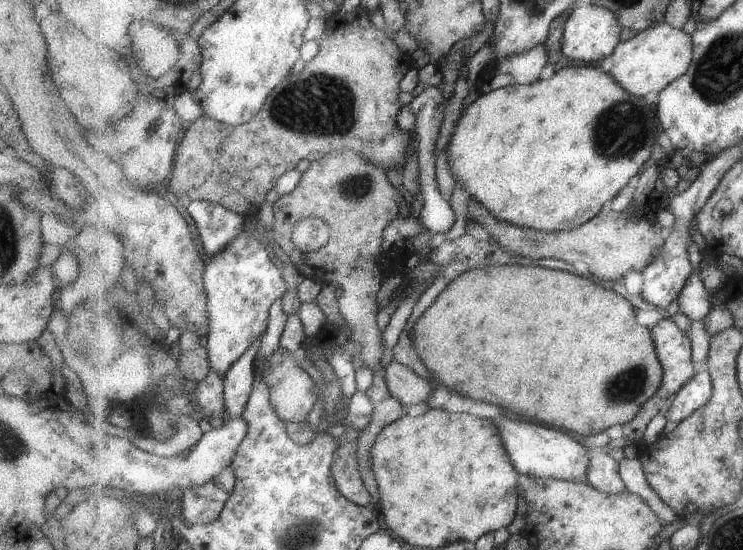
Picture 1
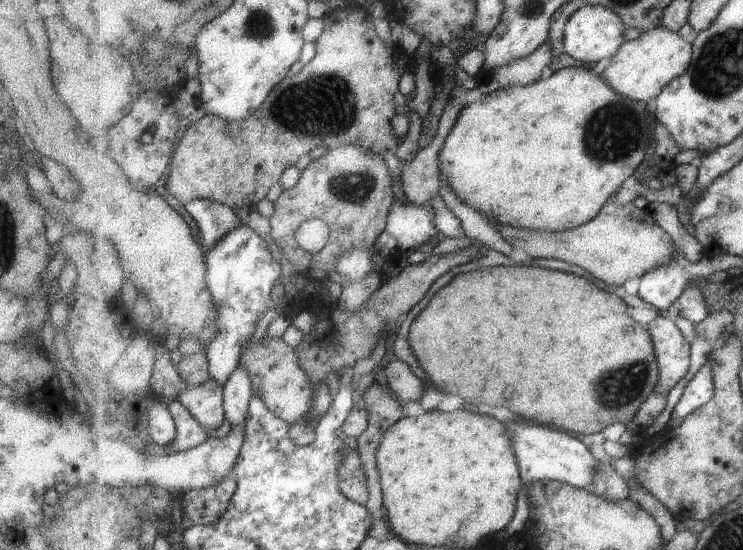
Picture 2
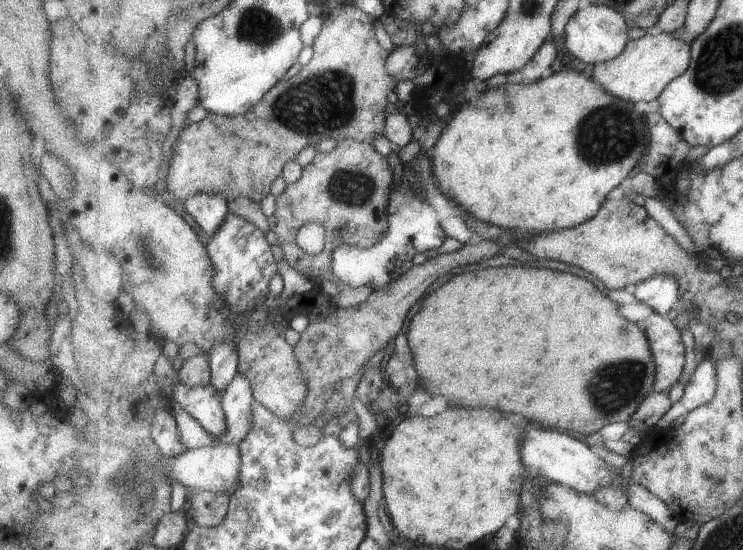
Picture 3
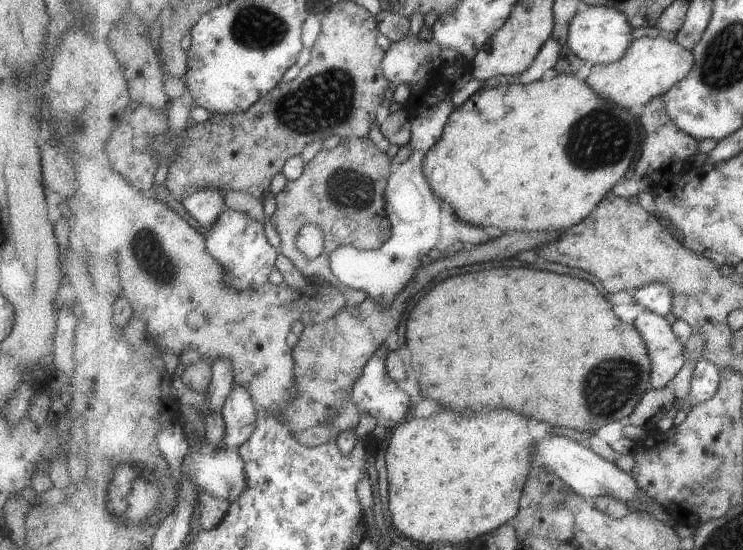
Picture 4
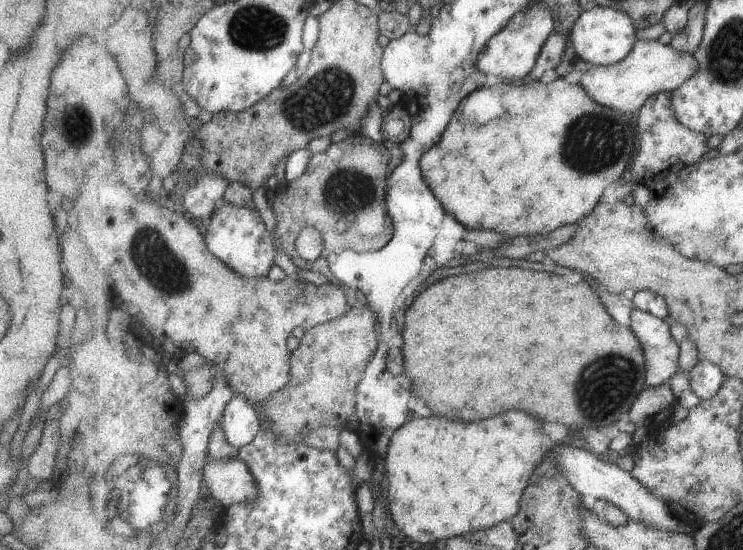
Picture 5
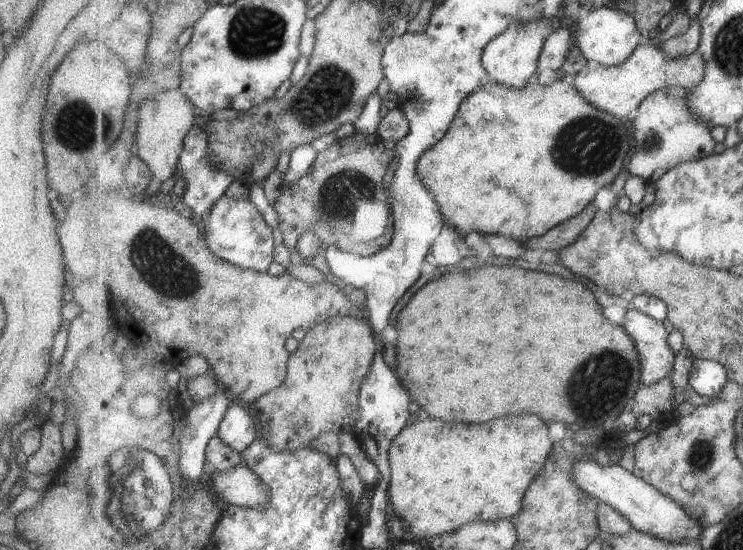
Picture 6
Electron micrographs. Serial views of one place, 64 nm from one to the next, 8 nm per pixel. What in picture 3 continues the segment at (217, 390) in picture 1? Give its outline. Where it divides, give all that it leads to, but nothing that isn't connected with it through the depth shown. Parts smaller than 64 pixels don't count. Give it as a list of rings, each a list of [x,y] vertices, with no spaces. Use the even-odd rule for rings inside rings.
[[[180,380],[172,386],[171,399],[182,404],[213,438],[220,439],[228,428],[223,410],[224,394],[211,385],[189,388]]]

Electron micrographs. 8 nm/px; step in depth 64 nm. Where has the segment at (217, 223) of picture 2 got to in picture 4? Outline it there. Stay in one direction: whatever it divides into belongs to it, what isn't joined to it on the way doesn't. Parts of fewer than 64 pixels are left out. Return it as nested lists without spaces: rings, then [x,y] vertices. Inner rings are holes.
[[[201,188],[181,200],[184,208],[190,213],[190,216],[198,221],[209,232],[217,218],[227,210],[224,191],[221,188]]]

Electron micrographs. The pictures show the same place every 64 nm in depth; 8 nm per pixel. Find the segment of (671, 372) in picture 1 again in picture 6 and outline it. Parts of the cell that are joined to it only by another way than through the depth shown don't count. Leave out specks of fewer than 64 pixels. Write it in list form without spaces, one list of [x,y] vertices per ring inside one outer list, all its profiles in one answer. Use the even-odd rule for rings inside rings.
[[[629,307],[623,328],[638,345],[639,356],[642,356],[643,385],[657,384],[671,375],[677,354],[669,344],[669,330],[663,322]]]

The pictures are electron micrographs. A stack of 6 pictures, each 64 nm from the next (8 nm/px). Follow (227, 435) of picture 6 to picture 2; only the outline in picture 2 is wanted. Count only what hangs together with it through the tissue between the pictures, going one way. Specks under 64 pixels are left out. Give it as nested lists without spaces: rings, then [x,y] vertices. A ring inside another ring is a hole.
[[[239,363],[237,370],[231,374],[231,378],[225,383],[223,390],[226,419],[233,429],[245,431],[251,400],[255,396],[247,366]]]

